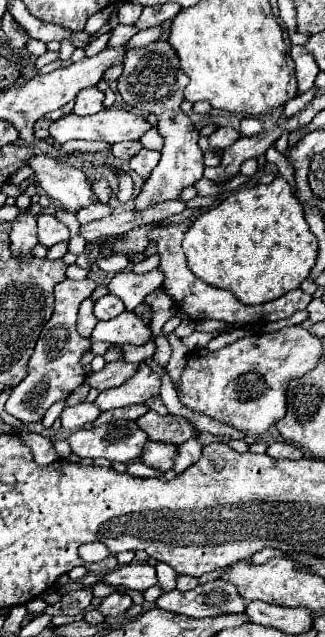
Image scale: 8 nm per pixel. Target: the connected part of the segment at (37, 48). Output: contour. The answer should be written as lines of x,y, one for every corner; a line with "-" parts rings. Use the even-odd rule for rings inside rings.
18,24
18,30
26,36
26,44
28,44
28,52
32,54
32,56
42,56
44,52
46,52
46,44
44,42
40,42
40,40
34,40
20,24

